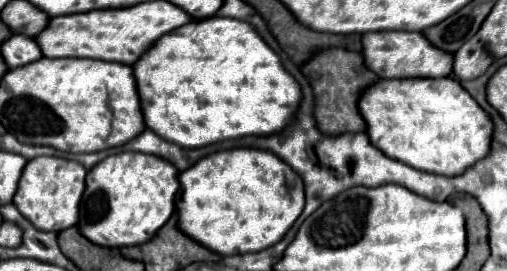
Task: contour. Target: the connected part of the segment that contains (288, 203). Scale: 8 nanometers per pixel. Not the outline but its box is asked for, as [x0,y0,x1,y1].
[176,148,304,254]

